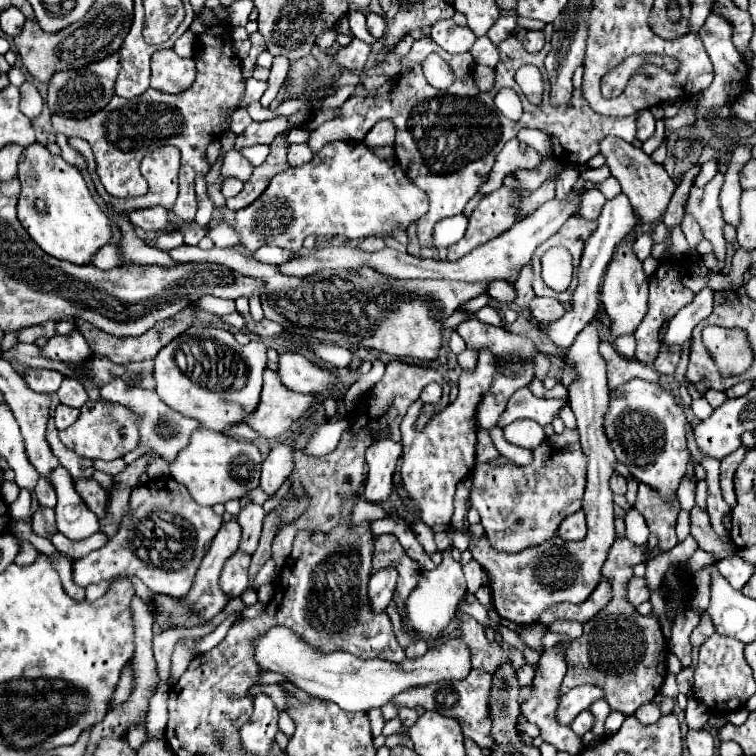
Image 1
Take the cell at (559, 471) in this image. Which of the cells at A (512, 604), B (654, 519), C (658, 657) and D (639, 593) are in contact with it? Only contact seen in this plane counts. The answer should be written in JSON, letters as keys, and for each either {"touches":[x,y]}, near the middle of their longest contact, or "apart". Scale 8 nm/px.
{"A":{"touches":[521,550]},"B":"apart","C":"apart","D":"apart"}

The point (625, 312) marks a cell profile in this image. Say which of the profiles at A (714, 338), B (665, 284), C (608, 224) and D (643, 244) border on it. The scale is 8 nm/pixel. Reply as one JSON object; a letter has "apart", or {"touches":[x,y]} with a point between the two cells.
{"A":"apart","B":{"touches":[647,307]},"C":{"touches":[611,259]},"D":{"touches":[633,253]}}

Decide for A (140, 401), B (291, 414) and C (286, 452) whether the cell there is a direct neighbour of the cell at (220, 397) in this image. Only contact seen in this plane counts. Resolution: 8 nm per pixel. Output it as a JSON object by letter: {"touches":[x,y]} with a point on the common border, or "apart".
{"A":{"touches":[176,409]},"B":{"touches":[260,395]},"C":"apart"}

